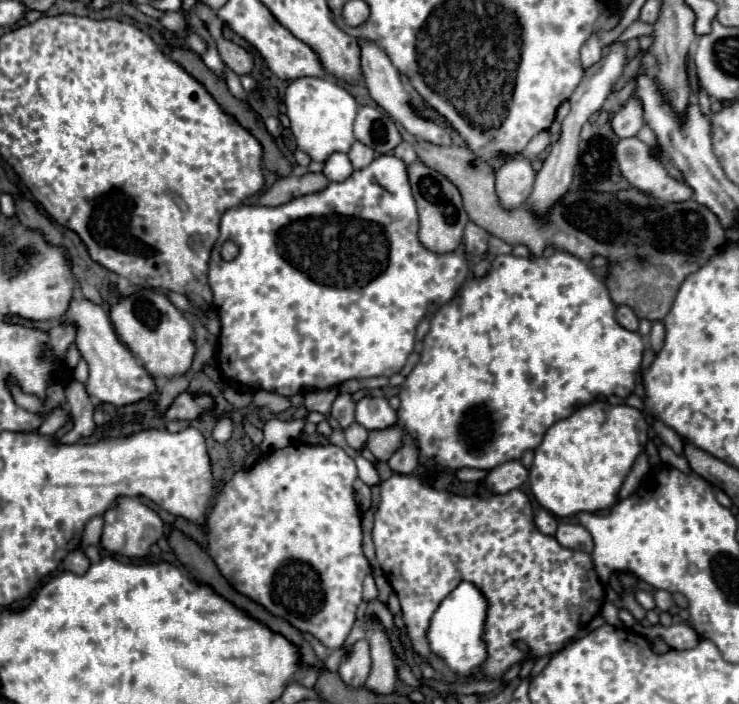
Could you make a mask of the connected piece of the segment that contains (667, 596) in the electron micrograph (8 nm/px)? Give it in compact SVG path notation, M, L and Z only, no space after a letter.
M654 590L654 602L656 602L658 610L668 610L674 604L672 594L666 590Z

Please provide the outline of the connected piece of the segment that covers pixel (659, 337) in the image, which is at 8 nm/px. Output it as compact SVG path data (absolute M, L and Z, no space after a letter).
M656 320L656 322L652 324L652 332L650 332L648 342L650 342L650 348L652 348L654 352L658 352L658 350L662 348L662 342L664 342L664 324L662 324L660 320Z

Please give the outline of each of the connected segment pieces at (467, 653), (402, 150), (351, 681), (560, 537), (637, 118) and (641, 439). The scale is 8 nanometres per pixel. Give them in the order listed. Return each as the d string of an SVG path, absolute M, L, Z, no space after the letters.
M460 582L446 596L446 600L442 600L434 616L430 618L430 626L426 630L430 652L438 656L446 664L446 668L458 678L472 678L474 668L484 666L486 662L488 652L486 652L486 642L482 640L486 612L488 612L486 596L482 596L482 592L474 584Z
M402 142L402 144L400 144L396 150L394 150L394 156L398 156L400 160L404 160L406 164L412 164L412 162L418 158L410 142Z
M360 640L352 648L346 650L346 662L340 664L338 674L344 680L344 684L348 684L352 688L364 686L364 682L370 674L370 650L368 650L366 640Z
M562 522L562 524L558 526L556 540L558 540L562 546L572 548L572 550L582 550L582 552L592 552L592 550L594 550L592 536L590 536L590 532L588 532L582 524Z
M630 96L628 102L612 118L612 130L616 132L616 136L628 138L636 136L642 126L644 126L642 100L638 100L638 96Z
M592 402L586 406L578 406L576 412L566 418L558 420L544 436L542 444L534 450L534 464L530 468L530 488L536 502L550 510L556 516L572 516L578 512L598 512L610 508L618 500L620 486L628 476L630 468L638 454L644 452L648 442L648 424L640 410L630 408L626 404L610 406L608 402Z

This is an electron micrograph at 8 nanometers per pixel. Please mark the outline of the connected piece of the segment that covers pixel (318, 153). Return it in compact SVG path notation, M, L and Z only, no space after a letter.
M298 78L284 94L286 114L290 118L290 130L300 150L304 150L314 162L326 162L334 152L348 152L354 144L354 118L358 104L356 100L332 78Z

